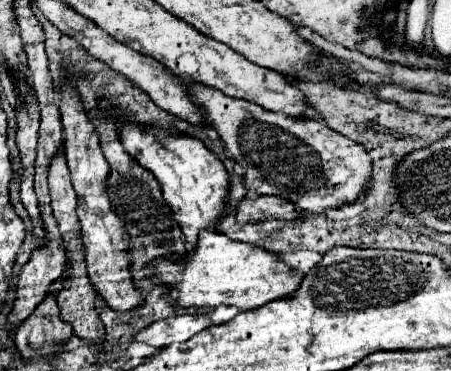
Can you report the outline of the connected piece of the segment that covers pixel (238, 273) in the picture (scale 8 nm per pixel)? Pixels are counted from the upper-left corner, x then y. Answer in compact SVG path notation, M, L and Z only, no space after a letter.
M202 230L198 238L198 246L192 256L188 256L182 264L176 264L168 258L160 258L154 262L154 278L166 282L170 288L178 290L178 304L184 308L196 306L236 306L240 310L254 310L272 300L282 300L286 296L294 296L304 274L294 272L288 264L284 264L276 254L254 246L230 240L222 232Z

